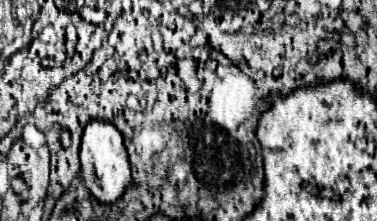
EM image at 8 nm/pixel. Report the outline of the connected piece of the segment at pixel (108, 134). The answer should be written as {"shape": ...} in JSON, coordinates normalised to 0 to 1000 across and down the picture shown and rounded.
{"shape":[[[244,543],[228,561],[218,606],[218,652],[212,652],[212,751],[218,751],[218,814],[255,905],[292,923],[329,878],[350,796],[345,796],[340,697],[329,670],[329,624],[297,552]]]}

